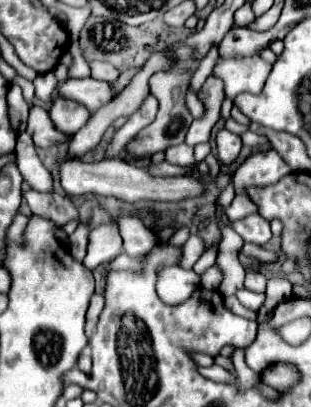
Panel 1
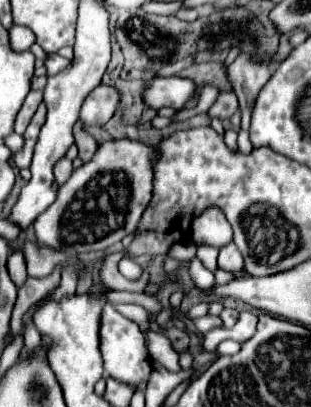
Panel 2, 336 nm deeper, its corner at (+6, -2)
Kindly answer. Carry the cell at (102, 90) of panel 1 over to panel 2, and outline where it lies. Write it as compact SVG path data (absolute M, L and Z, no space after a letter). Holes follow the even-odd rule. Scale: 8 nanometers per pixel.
M153 77L145 89L145 101L153 109L173 107L183 109L197 93L197 85L191 79L181 77Z

